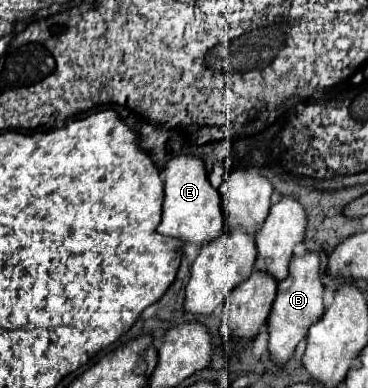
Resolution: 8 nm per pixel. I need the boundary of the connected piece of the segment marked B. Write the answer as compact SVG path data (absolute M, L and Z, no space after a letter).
M305 251L303 255L295 255L289 261L289 275L279 281L277 287L277 297L273 301L271 307L271 315L269 315L269 351L273 355L275 361L285 363L297 343L301 339L305 339L309 325L313 325L321 313L325 311L323 305L323 283L321 283L321 267L319 267L319 255L317 251Z

